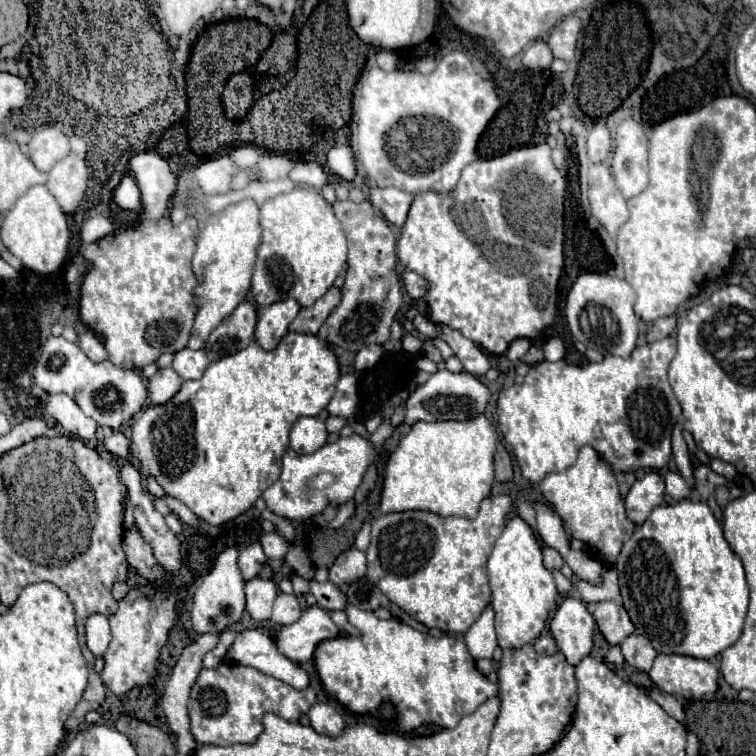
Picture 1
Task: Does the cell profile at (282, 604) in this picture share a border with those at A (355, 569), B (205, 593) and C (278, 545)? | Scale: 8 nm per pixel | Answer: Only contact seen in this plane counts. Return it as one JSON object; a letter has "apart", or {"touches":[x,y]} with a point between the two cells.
{"A":"apart","B":"apart","C":"apart"}

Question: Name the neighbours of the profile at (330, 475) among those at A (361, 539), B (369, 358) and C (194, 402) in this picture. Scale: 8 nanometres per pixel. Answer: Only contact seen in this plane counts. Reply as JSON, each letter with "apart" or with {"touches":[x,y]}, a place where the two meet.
{"A":"apart","B":"apart","C":{"touches":[279,474]}}

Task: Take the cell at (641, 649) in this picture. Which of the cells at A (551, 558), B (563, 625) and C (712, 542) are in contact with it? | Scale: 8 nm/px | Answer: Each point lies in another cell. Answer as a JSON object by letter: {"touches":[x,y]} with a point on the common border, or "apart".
{"A":"apart","B":"apart","C":{"touches":[648,640]}}

